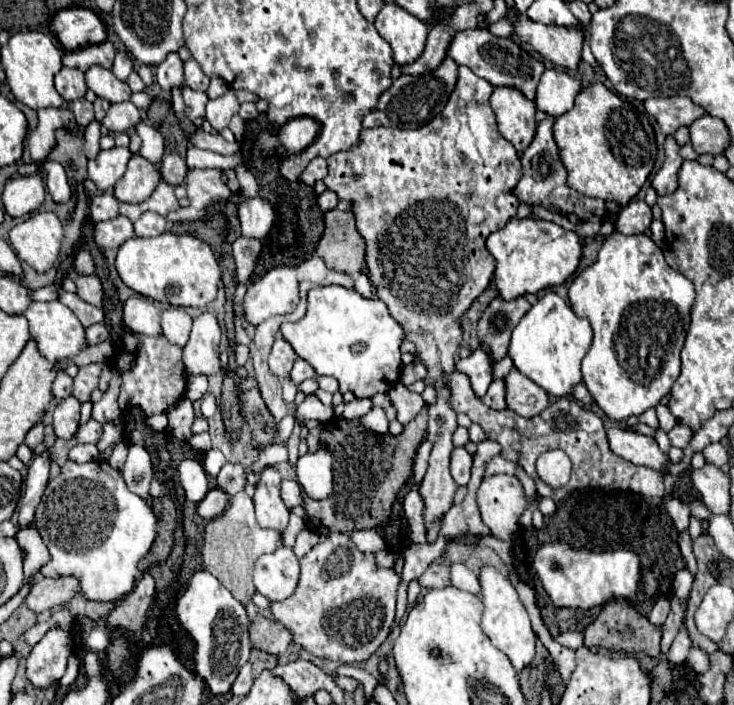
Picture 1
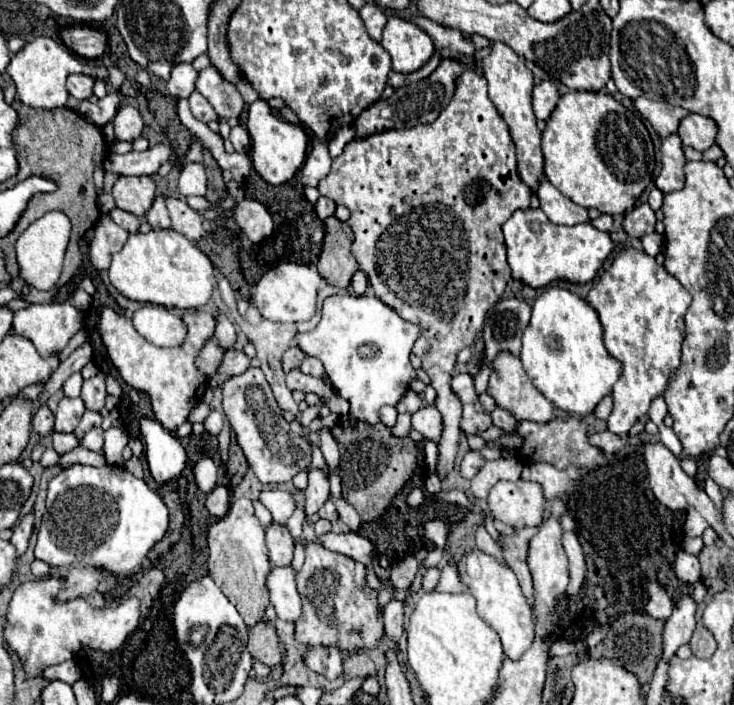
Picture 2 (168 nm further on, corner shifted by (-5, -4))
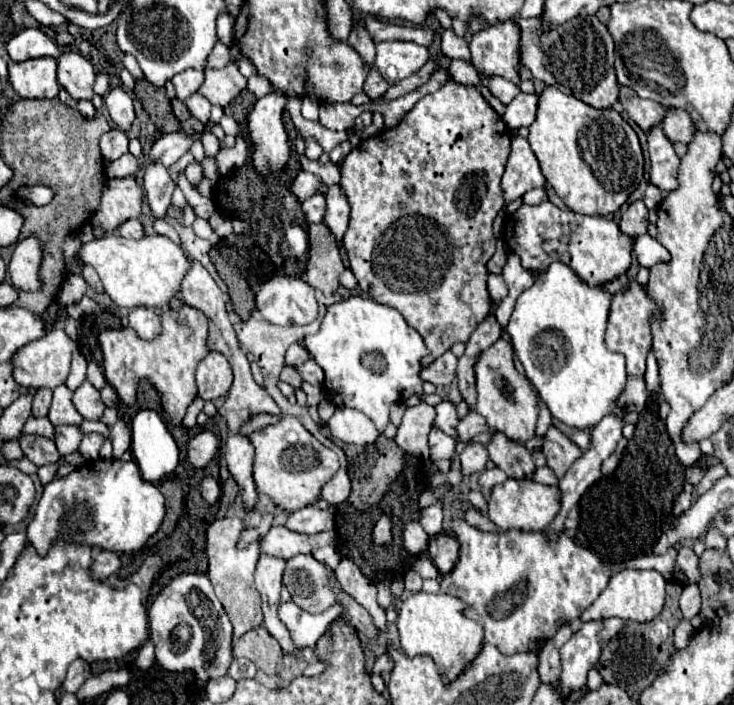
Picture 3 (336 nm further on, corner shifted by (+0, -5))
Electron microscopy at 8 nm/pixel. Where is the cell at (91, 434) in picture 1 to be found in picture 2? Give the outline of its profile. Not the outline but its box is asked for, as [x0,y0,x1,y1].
[81,427,103,451]

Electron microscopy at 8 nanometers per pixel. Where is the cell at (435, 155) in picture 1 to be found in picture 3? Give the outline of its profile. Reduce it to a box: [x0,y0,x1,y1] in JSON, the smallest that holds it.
[340,82,510,366]

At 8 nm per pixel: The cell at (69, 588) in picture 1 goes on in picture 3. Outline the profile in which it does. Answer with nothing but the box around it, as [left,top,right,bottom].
[92,552,124,580]

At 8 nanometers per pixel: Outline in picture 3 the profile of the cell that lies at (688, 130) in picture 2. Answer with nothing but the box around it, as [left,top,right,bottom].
[662,108,696,144]

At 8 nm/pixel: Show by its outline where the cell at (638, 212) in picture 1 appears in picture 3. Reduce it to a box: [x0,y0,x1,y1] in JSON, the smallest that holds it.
[620,200,648,238]

